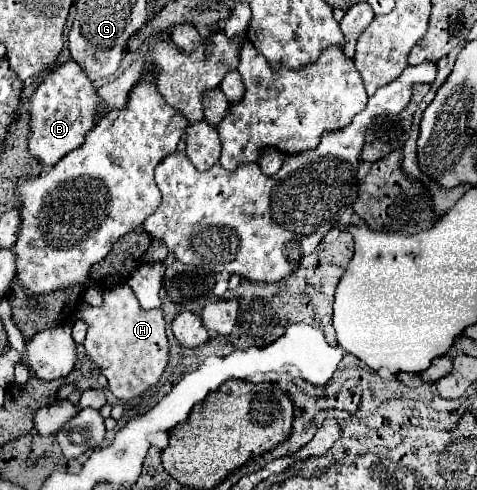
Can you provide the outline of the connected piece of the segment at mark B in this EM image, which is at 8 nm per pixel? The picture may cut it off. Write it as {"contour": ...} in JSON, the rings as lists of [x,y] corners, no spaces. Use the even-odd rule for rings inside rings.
{"contour":[[[75,60],[63,62],[55,72],[51,72],[31,96],[29,106],[29,152],[45,166],[55,166],[67,152],[83,144],[85,136],[97,120],[105,114],[99,110],[99,94],[87,74]]]}

